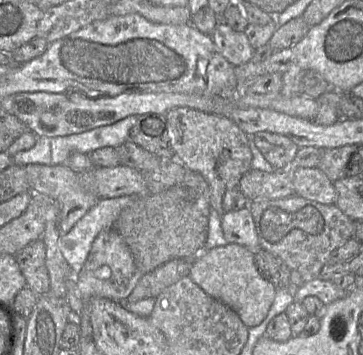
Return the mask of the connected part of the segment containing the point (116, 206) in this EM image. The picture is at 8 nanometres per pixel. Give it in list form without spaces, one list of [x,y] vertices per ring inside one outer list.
[[[138,196],[99,199],[71,230],[57,241],[60,253],[68,263],[73,275],[82,269],[92,243],[99,233],[112,228],[115,220],[125,208],[132,205]]]

